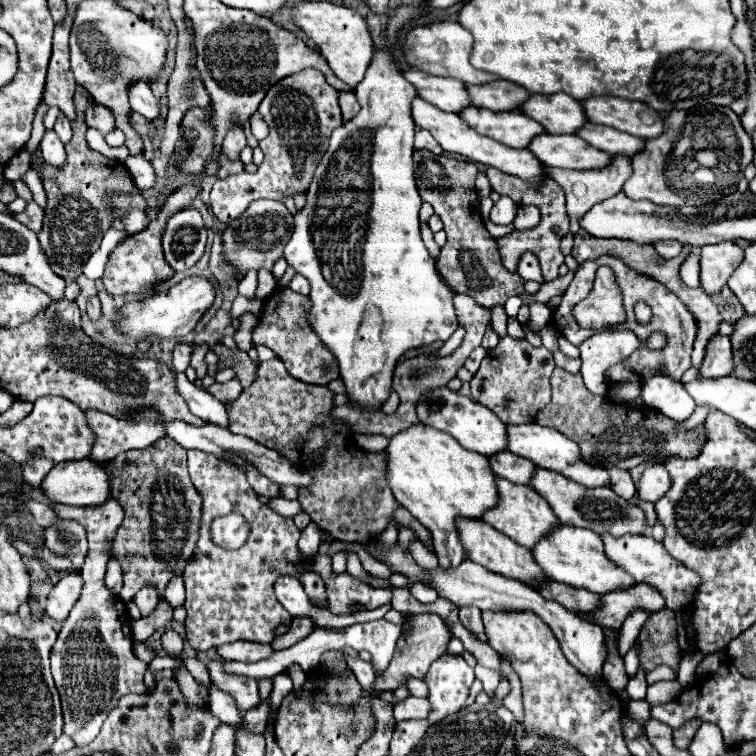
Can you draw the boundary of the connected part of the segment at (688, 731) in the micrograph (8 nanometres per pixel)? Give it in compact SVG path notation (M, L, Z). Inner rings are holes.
M692 718L692 720L688 720L686 724L682 724L680 728L676 728L674 730L674 744L678 746L678 748L688 748L688 744L690 744L690 740L692 740L692 736L696 734L696 730L700 728L700 724L702 724L702 720L700 718Z

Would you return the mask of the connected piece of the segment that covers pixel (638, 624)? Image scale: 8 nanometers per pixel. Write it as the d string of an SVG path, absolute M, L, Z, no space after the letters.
M636 608L634 612L630 612L622 624L622 632L620 632L620 640L618 640L618 650L620 650L620 656L624 656L628 652L628 648L636 642L642 626L646 624L646 620L650 618L652 614L648 614L644 608Z

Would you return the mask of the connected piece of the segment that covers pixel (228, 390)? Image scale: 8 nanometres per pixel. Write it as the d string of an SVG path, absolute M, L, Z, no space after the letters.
M230 380L226 384L218 384L214 382L212 386L206 388L206 392L210 392L214 398L218 398L220 402L230 402L230 400L236 400L236 396L242 392L242 386L238 380Z

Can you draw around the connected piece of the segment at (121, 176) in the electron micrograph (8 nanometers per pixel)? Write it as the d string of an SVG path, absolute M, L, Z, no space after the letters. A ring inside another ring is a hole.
M78 84L74 92L74 106L76 106L76 118L72 120L74 136L66 144L68 154L66 164L64 168L48 168L44 162L40 164L44 172L44 190L48 196L48 204L44 210L44 226L42 232L38 234L38 240L44 252L48 254L52 270L68 282L72 282L82 274L84 262L100 246L104 232L112 226L114 210L108 208L106 194L112 192L112 188L136 188L136 184L132 184L130 172L124 168L122 162L110 160L86 144L84 134L88 126L84 114L90 104L92 96L84 86Z

